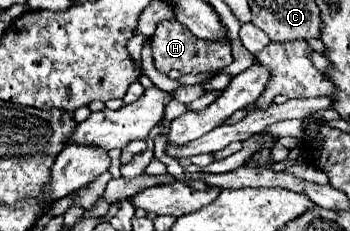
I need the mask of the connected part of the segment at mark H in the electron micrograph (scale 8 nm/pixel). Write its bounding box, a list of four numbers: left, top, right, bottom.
[152,19,232,75]

